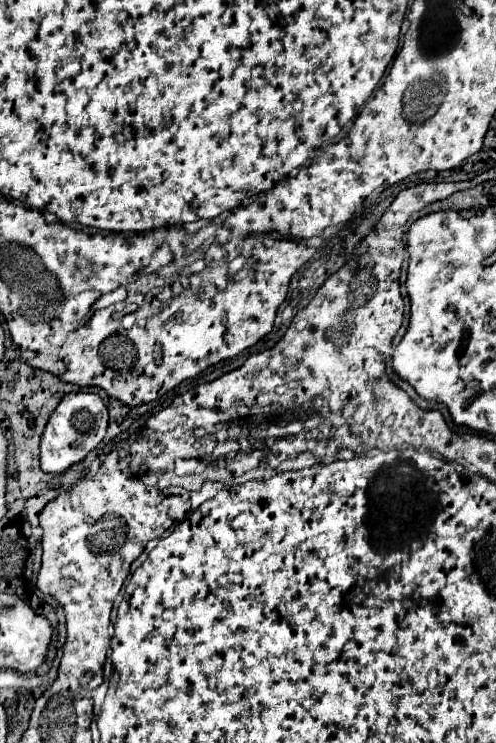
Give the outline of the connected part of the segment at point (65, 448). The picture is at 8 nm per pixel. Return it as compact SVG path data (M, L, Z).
M87 391L65 395L57 409L53 411L41 437L41 469L45 473L65 473L71 465L83 461L103 441L107 423L109 423L107 405L99 395Z

